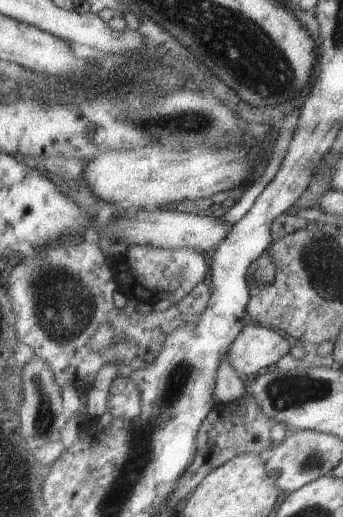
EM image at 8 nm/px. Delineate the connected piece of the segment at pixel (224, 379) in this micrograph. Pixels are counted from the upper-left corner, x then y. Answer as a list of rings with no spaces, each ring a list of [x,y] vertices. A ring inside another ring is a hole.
[[[230,353],[223,359],[219,367],[216,397],[220,404],[234,403],[247,396],[247,378],[245,378],[231,362]]]

